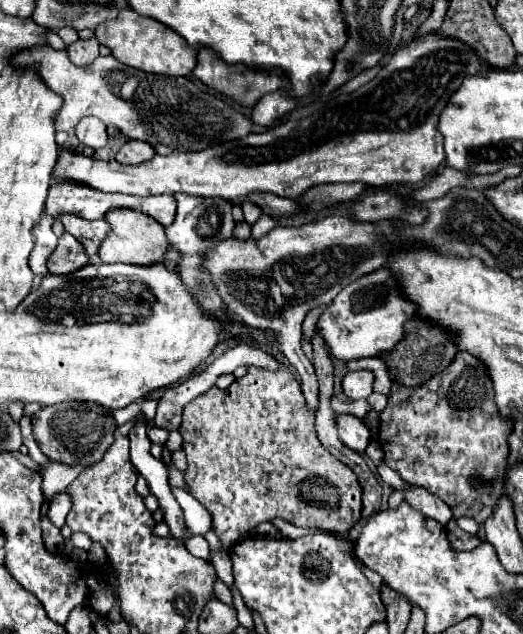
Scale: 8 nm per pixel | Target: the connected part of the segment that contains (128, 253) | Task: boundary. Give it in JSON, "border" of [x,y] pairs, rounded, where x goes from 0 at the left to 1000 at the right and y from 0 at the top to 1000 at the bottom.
{"border":[[[218,328],[210,331],[199,347],[210,353],[210,366],[191,382],[187,407],[207,416],[222,413],[256,413],[260,420],[279,420],[279,413],[310,413],[321,394],[321,375],[314,356],[294,344],[252,331],[252,328]]]}

